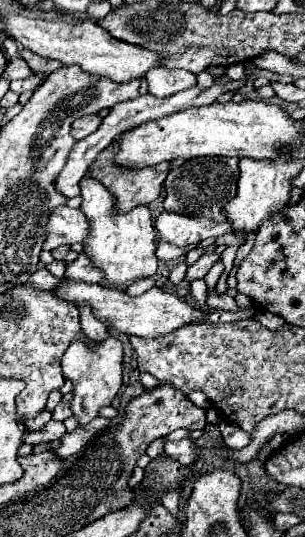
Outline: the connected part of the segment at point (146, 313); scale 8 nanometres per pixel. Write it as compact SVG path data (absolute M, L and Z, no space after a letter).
M63 281L63 285L55 291L59 297L63 297L69 303L75 303L75 305L89 303L99 321L103 321L105 325L109 325L111 329L115 329L119 333L137 335L137 337L157 339L171 331L181 329L183 325L201 323L207 317L207 311L203 311L201 307L197 307L197 305L193 307L187 301L183 301L181 297L177 297L175 293L167 293L159 287L149 289L141 297L129 297L129 295L125 295L125 291L119 291L119 289L107 289L107 287L89 285L83 281Z

